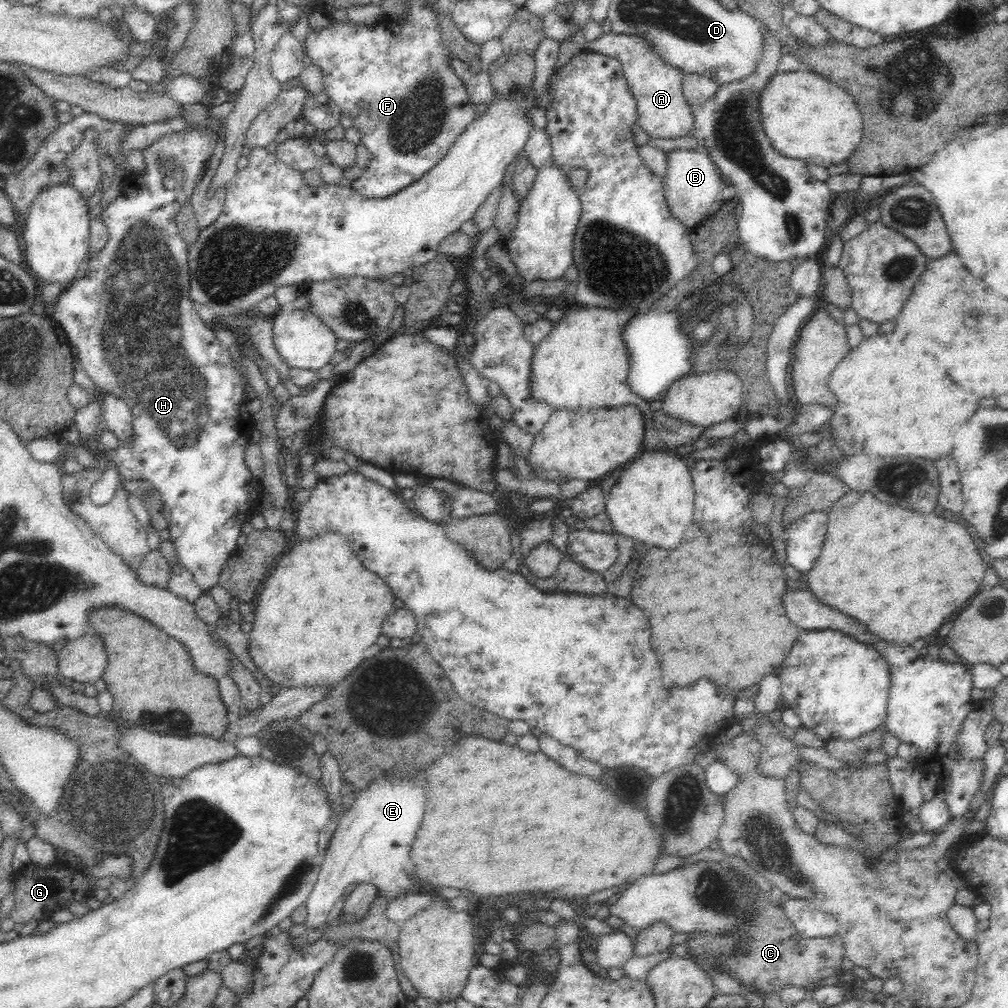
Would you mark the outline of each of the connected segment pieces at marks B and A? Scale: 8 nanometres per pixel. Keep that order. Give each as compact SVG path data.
M671 150L666 153L666 158L668 171L663 191L667 205L684 226L692 229L707 216L710 206L721 198L721 190L726 182L704 150Z
M604 33L598 40L587 42L586 49L616 58L624 67L627 83L637 100L638 122L652 138L680 138L691 135L694 109L684 99L682 83L686 74L672 67L655 52L645 38L636 35Z

